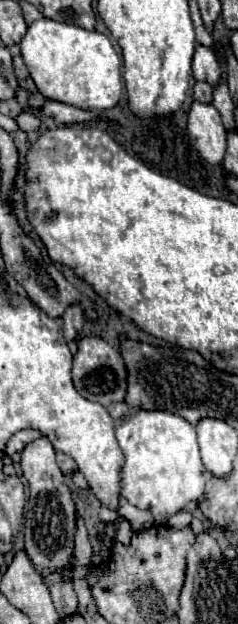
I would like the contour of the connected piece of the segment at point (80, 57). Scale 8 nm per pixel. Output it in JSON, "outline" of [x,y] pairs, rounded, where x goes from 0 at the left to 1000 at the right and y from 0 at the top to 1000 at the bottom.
{"outline":[[[164,29],[113,45],[80,77],[122,122],[189,157],[349,176],[458,176],[504,162],[521,147],[508,93],[441,54]]]}

